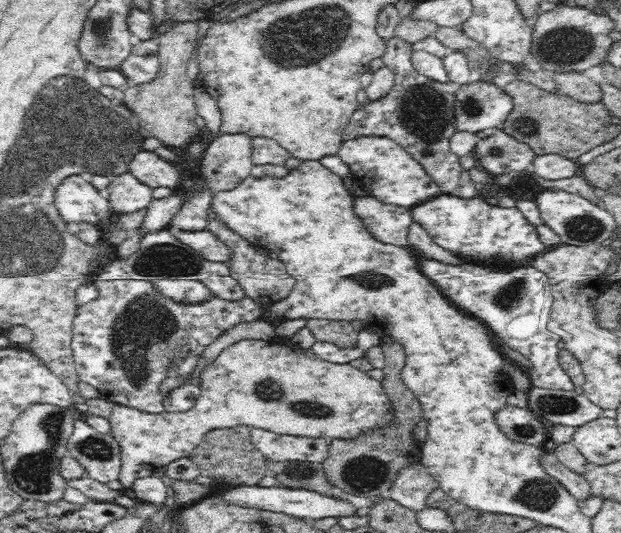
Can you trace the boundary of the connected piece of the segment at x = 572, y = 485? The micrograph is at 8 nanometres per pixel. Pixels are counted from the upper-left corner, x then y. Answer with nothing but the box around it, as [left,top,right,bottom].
[541,451,595,502]

